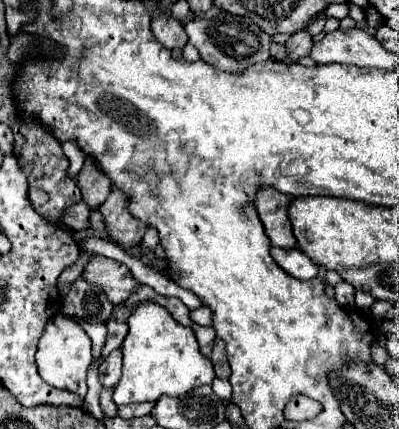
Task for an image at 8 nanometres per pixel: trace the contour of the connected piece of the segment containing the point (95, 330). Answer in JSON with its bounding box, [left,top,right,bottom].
[78,321,108,361]

